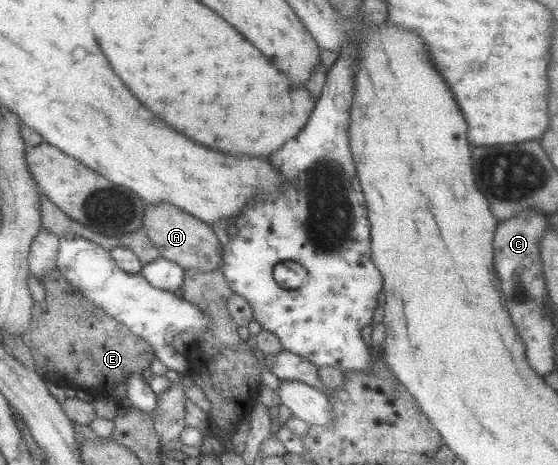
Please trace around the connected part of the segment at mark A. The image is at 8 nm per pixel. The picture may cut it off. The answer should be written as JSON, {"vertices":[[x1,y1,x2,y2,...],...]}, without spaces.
{"vertices":[[147,204,142,212,142,231,157,249,158,256,165,257,183,270,194,268,201,272,219,269,221,246,210,226,198,221,189,213,170,204]]}

